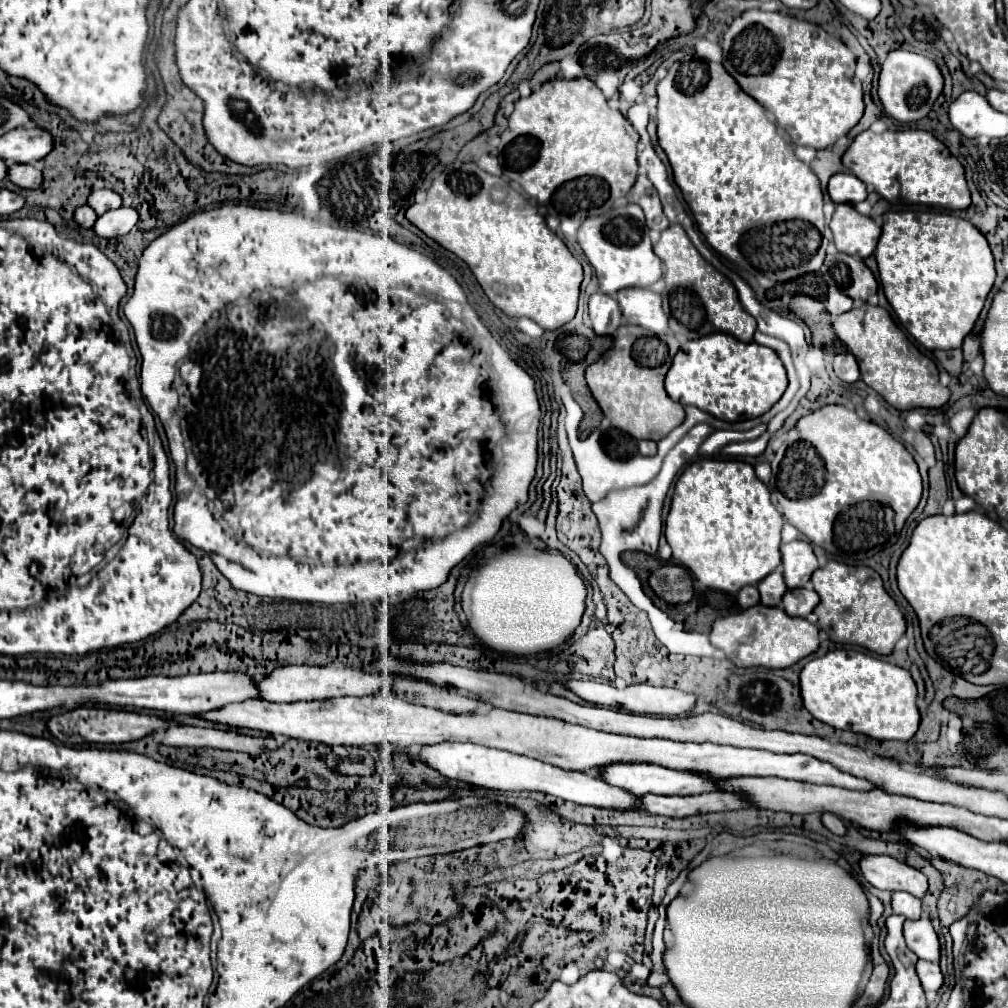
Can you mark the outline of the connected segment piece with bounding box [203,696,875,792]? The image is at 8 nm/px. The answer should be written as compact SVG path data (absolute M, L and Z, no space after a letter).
M341 696L329 698L321 702L291 702L291 704L275 704L275 702L241 702L231 704L223 710L215 710L215 714L203 714L203 718L229 724L233 728L251 728L261 730L271 736L291 736L303 738L309 742L325 742L329 746L345 744L345 746L383 746L385 742L413 748L413 746L433 746L439 742L473 742L487 748L507 750L513 754L523 754L565 770L589 772L601 766L617 764L617 762L649 762L661 764L665 768L675 770L695 770L715 774L715 778L729 776L777 776L799 782L821 782L829 786L839 786L847 790L869 792L875 786L857 778L849 772L835 768L831 762L819 760L807 754L773 754L767 750L751 750L751 748L733 748L719 746L711 742L695 744L695 742L675 742L663 738L637 738L623 734L607 734L597 732L585 726L569 724L555 718L531 716L523 712L511 712L503 708L493 708L489 704L481 706L475 714L443 714L431 708L419 708L409 702L399 702L399 698L391 696Z

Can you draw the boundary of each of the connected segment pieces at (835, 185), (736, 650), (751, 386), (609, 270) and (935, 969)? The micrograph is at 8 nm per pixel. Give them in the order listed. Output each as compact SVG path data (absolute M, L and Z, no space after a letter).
M835 174L829 180L829 196L835 204L857 204L867 198L865 184L853 174Z
M751 606L739 614L719 618L713 622L711 644L725 652L725 656L739 668L789 668L801 658L813 654L819 648L819 628L805 618L787 616L783 608L775 606Z
M723 332L685 342L675 354L665 378L665 390L675 402L697 406L727 422L749 420L765 414L783 396L785 388L787 374L775 350L755 342L739 342L735 336Z
M637 204L613 208L603 216L587 218L577 232L577 242L583 248L587 260L593 264L599 280L599 290L603 294L611 296L623 288L651 286L663 274L663 266L651 248L645 214Z
M917 962L917 974L921 978L921 984L925 988L925 992L937 992L943 986L943 974L939 964L935 962Z

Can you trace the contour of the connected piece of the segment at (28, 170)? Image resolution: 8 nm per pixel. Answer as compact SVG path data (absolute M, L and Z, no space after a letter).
M11 164L9 178L21 188L39 188L43 184L43 172L33 164Z

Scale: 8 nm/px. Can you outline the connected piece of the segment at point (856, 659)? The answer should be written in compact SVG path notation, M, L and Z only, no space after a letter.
M833 650L807 662L801 670L801 696L805 708L817 720L877 740L911 740L921 724L917 686L911 674L895 664L857 650Z

